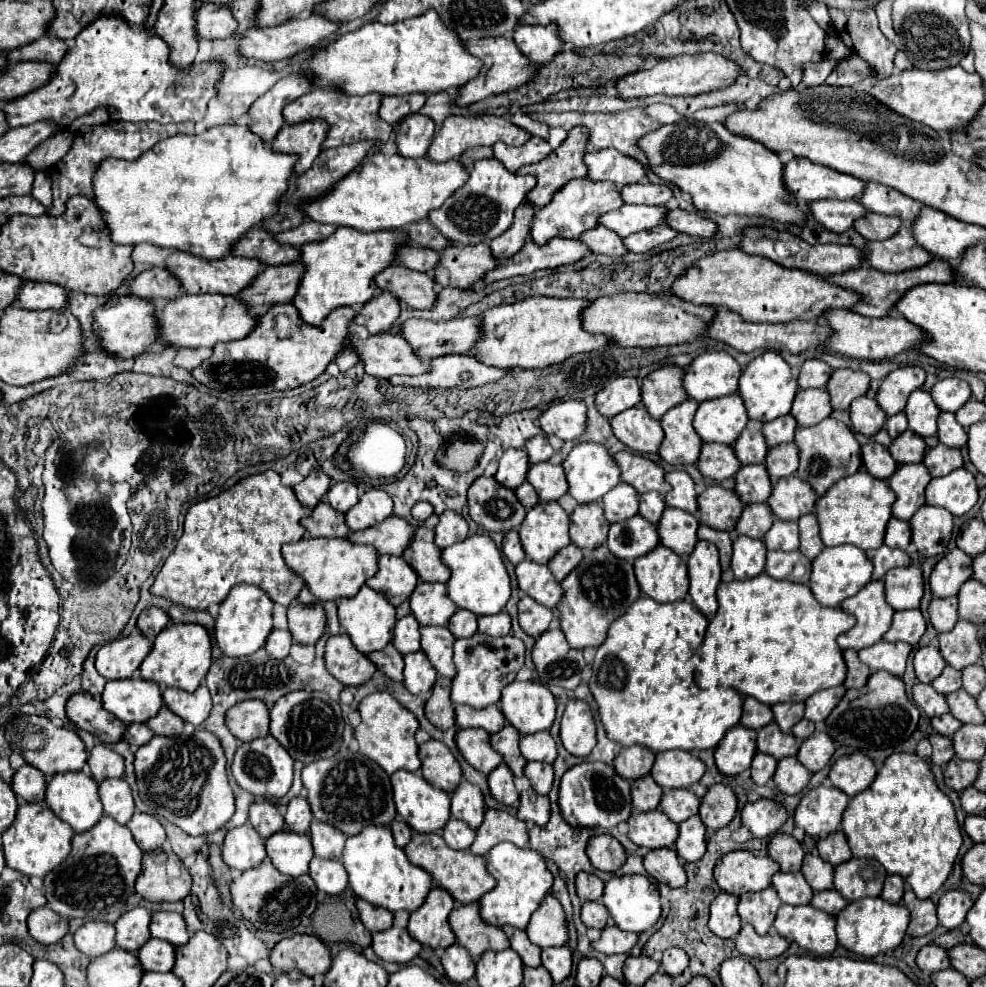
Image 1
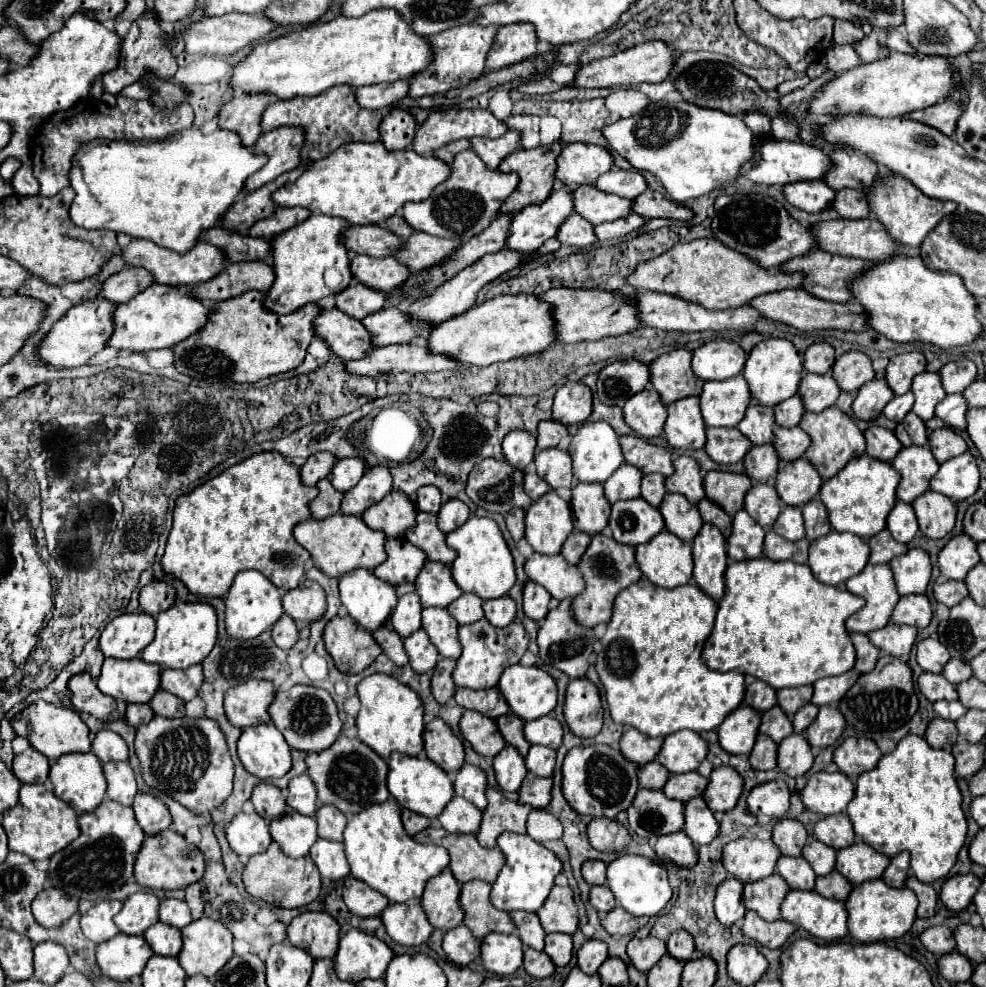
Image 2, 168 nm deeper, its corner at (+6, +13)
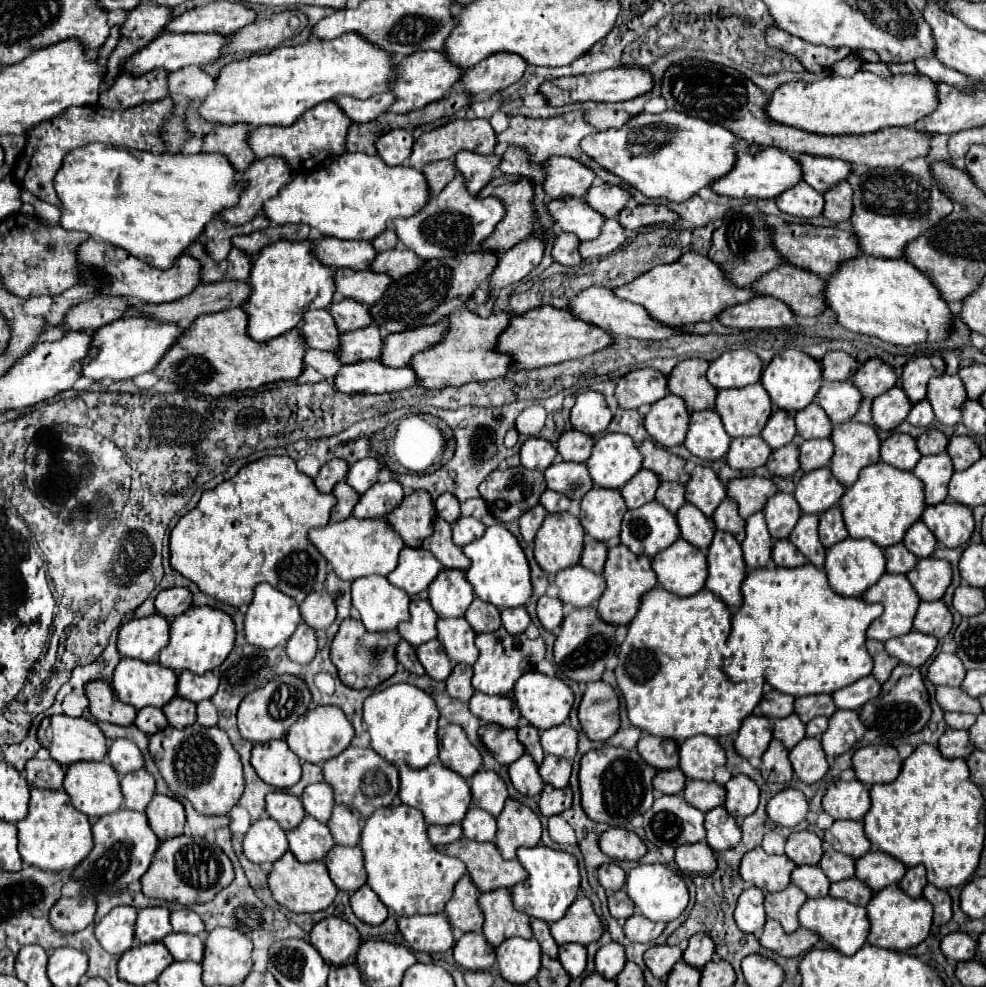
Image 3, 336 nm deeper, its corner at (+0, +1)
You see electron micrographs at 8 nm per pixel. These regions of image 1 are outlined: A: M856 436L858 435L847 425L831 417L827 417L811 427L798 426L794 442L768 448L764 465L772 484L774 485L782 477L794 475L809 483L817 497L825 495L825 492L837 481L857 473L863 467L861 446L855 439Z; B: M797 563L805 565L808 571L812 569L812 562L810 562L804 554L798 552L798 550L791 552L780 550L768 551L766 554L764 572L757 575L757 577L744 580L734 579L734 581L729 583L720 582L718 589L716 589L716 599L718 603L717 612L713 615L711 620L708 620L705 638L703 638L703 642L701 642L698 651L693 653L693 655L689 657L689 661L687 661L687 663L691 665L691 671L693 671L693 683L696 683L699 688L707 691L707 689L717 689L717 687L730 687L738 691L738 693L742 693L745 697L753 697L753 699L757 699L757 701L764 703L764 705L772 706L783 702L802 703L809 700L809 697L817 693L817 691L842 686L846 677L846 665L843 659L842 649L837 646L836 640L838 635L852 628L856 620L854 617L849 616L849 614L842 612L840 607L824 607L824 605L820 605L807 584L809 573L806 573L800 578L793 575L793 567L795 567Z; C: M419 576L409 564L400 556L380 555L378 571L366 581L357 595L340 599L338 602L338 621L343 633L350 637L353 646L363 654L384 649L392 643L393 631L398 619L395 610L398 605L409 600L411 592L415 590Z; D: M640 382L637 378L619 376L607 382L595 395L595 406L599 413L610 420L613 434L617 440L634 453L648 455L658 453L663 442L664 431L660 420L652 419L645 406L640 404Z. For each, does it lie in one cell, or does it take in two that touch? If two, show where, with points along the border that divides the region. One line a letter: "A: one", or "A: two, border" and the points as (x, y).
A: two, border (794, 442), (798, 459), (794, 474)
B: two, border (764, 572), (775, 579), (806, 583)
C: two, border (366, 585), (380, 592), (394, 607)
D: two, border (639, 404), (625, 408), (609, 419)

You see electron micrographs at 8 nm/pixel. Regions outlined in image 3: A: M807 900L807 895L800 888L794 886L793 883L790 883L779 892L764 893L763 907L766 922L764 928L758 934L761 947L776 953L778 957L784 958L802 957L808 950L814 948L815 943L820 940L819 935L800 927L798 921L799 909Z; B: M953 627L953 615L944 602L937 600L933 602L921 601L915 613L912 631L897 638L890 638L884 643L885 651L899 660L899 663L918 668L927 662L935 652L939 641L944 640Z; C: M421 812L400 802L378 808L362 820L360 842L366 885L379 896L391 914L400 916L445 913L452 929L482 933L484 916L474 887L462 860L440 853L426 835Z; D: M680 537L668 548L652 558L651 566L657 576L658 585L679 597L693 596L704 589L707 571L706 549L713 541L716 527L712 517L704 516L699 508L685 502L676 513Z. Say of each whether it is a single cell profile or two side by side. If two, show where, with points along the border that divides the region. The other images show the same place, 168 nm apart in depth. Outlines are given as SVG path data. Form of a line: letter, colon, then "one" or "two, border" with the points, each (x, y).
A: two, border (766, 919), (774, 919), (787, 933), (799, 927)
B: two, border (912, 631), (926, 633), (940, 640)
C: two, border (465, 872), (454, 884), (452, 893), (444, 904), (442, 912)
D: two, border (680, 537), (692, 543), (704, 552)

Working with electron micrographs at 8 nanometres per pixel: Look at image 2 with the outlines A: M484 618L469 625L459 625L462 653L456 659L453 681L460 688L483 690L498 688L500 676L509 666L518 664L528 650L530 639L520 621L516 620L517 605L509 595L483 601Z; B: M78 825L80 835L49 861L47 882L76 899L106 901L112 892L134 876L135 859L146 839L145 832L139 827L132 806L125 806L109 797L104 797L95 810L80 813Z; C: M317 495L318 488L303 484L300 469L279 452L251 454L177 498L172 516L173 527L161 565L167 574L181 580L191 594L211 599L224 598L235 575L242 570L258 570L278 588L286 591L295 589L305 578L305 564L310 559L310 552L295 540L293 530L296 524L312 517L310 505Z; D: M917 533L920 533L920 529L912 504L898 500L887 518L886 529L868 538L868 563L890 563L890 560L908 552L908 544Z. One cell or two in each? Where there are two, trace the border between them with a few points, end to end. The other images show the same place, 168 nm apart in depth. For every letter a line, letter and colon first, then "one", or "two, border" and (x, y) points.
A: two, border (484, 616), (496, 627), (506, 626), (515, 618)
B: one
C: one
D: two, border (886, 529), (895, 539), (907, 545)

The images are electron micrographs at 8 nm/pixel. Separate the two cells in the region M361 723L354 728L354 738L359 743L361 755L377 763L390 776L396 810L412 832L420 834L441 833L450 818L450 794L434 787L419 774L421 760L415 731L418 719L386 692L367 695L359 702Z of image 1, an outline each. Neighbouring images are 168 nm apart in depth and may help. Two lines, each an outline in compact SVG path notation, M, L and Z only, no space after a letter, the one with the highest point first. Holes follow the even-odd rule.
M386 692L367 695L359 702L357 709L361 716L361 723L354 728L354 738L359 743L358 753L372 759L389 776L399 770L419 773L421 760L418 756L415 731L420 726L415 715Z
M399 770L392 773L390 782L397 813L403 817L412 832L420 834L442 832L450 818L450 794L425 781L421 774L409 771Z

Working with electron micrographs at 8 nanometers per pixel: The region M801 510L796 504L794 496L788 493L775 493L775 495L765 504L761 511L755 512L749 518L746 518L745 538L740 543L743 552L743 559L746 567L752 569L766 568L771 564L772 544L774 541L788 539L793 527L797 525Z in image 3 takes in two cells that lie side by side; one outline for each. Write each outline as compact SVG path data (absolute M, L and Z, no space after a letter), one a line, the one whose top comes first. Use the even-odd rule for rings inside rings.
M775 493L767 500L761 512L764 513L765 523L773 541L788 539L802 513L790 493Z
M755 512L746 518L745 532L745 538L740 546L746 567L752 569L768 567L771 564L774 541L771 539L763 512Z

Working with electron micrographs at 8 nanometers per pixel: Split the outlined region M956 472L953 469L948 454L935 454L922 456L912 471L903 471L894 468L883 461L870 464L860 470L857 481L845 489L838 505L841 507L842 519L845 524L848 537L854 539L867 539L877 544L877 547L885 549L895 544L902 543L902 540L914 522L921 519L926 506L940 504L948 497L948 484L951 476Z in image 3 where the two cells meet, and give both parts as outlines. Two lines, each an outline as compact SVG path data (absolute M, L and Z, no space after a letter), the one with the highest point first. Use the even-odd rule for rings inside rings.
M946 452L922 456L912 471L922 482L926 506L940 504L948 497L948 484L956 471Z
M883 461L862 468L857 481L845 489L838 505L848 537L871 540L882 549L902 543L907 529L921 519L926 508L922 482L913 471L898 470Z

